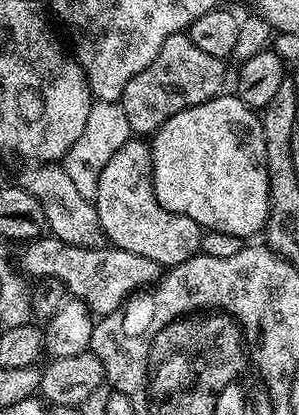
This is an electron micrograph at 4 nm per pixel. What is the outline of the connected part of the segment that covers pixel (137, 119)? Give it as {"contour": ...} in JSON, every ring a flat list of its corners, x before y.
{"contour":[[185,32,171,34,171,38,159,46,159,54,151,58,151,66,139,70,139,74,135,74,131,82,123,86,119,103,127,114,130,133,141,138,152,137,163,122,167,122,167,118,222,95,225,67,226,61,211,58,211,54,199,50,199,46,195,46]]}

